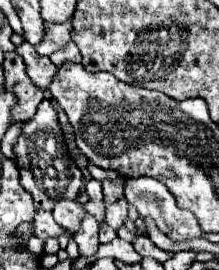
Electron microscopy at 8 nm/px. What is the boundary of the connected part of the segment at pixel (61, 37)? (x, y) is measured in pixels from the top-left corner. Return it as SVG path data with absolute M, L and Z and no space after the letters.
M68 22L64 24L46 24L46 38L42 44L36 46L36 52L40 56L50 56L52 52L64 48L72 40L72 30L66 28Z

